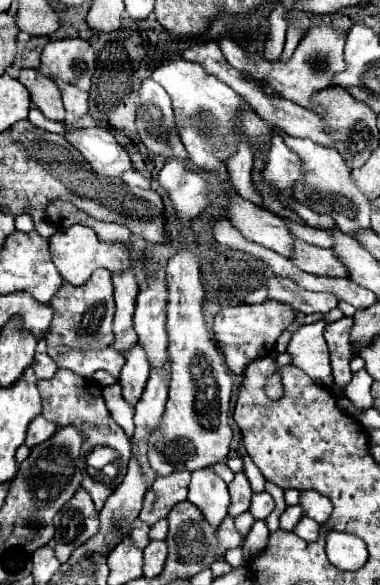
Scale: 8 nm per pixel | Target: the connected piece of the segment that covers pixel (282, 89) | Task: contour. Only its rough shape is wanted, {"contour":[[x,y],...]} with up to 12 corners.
{"contour":[[328,23],[304,35],[288,63],[248,57],[220,37],[226,61],[282,97],[324,115],[314,93],[344,69],[346,33]]}

